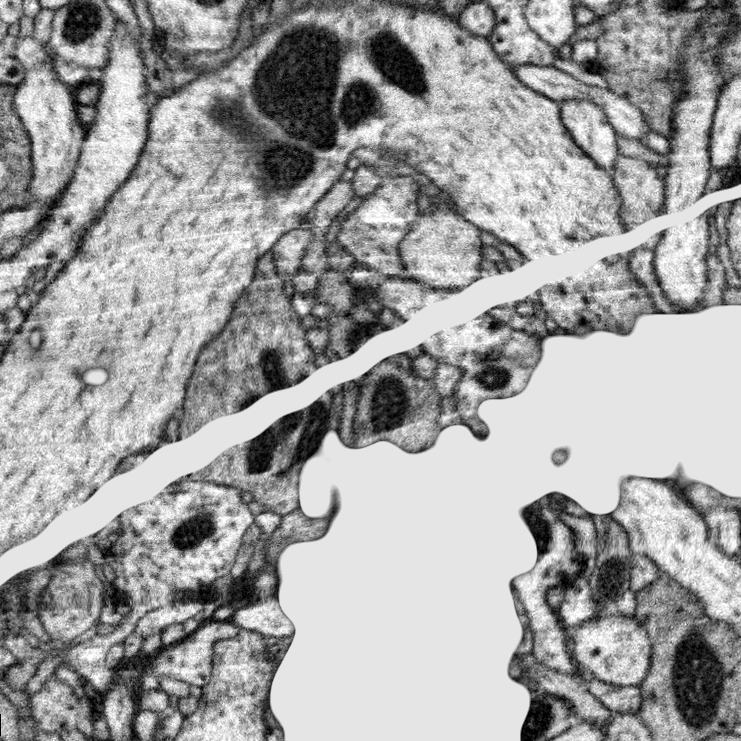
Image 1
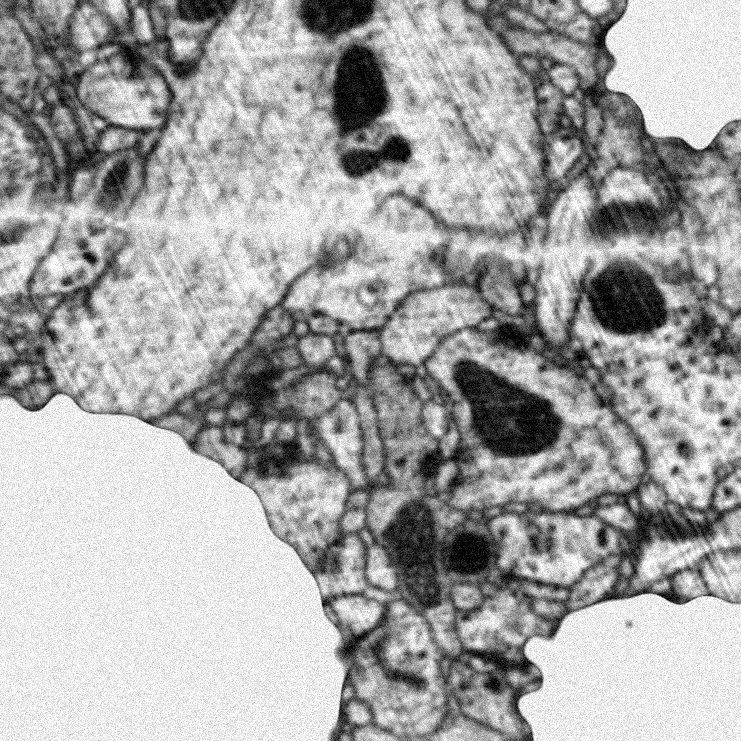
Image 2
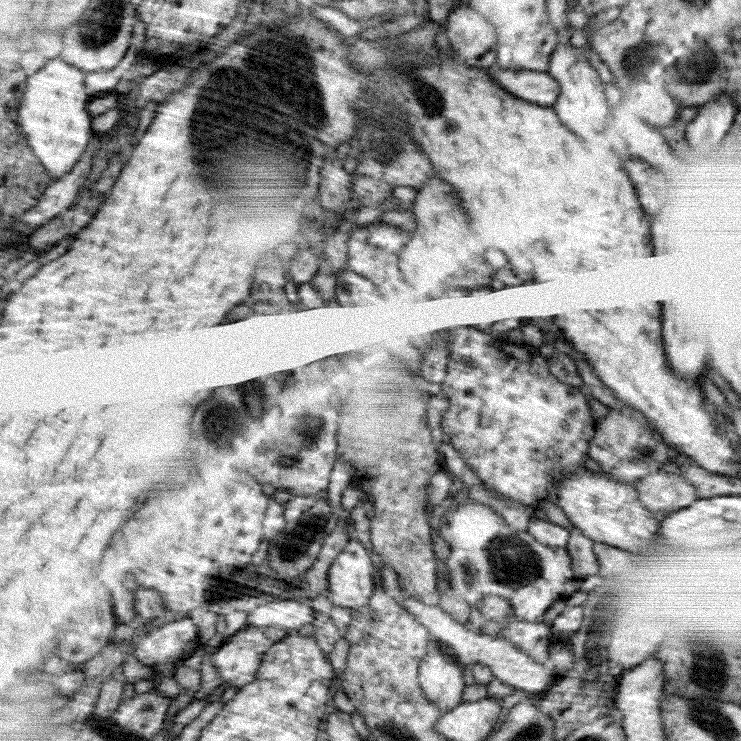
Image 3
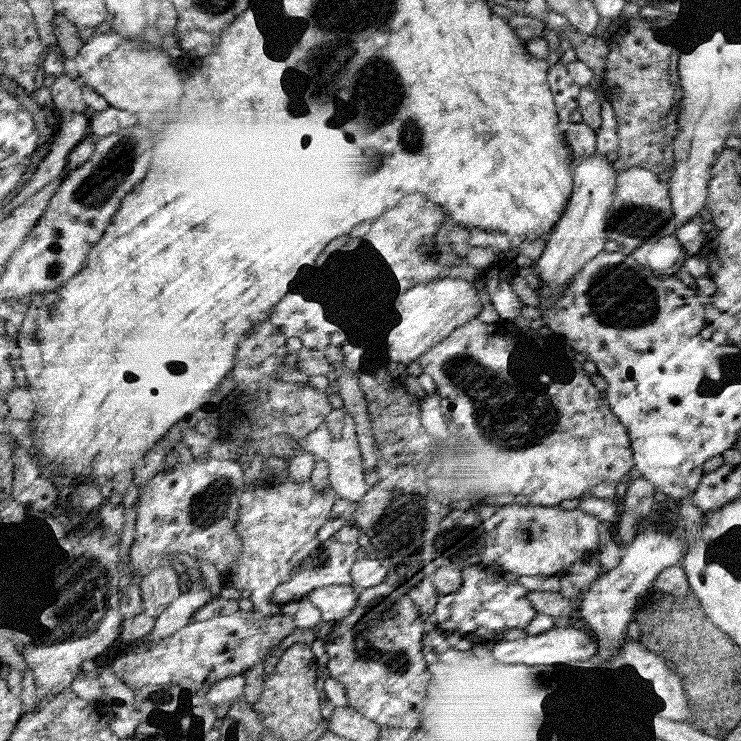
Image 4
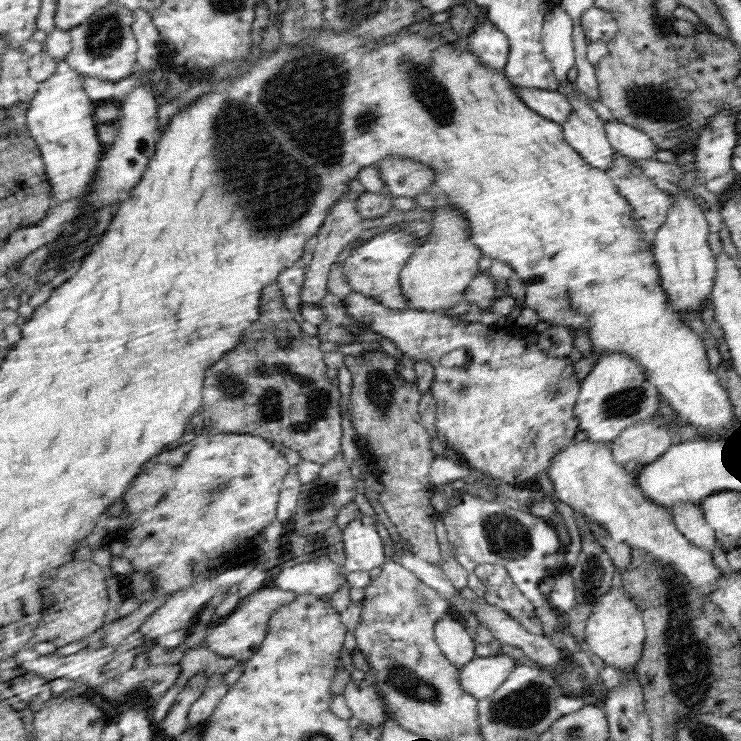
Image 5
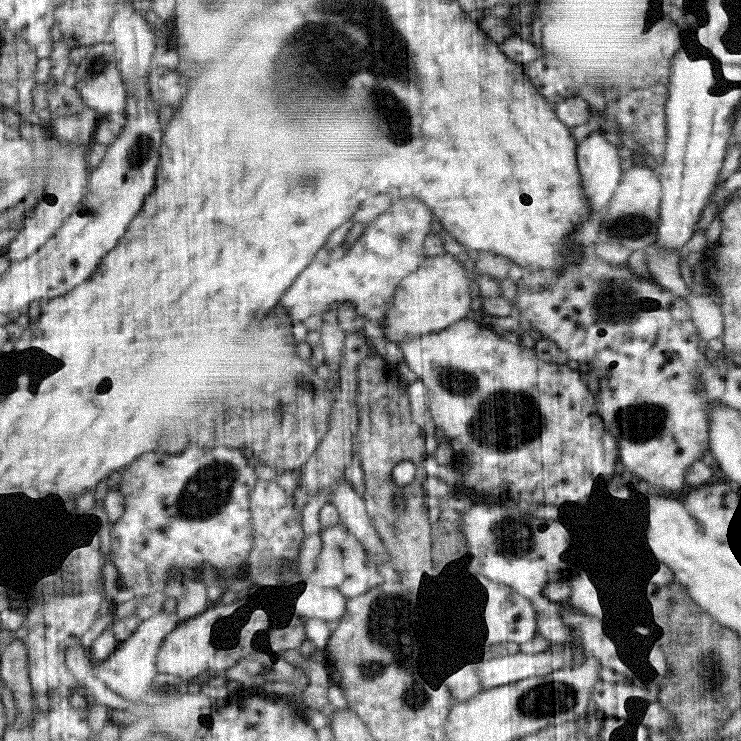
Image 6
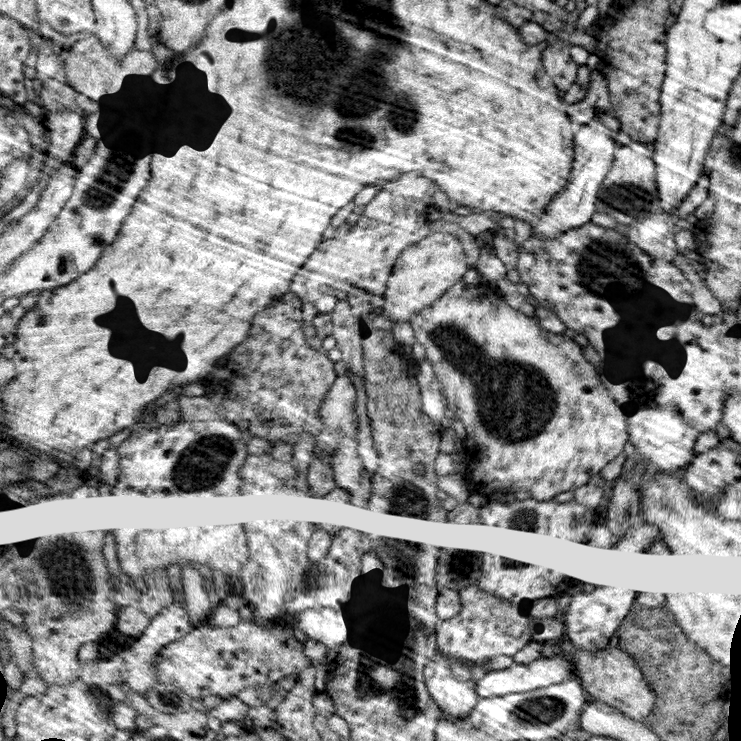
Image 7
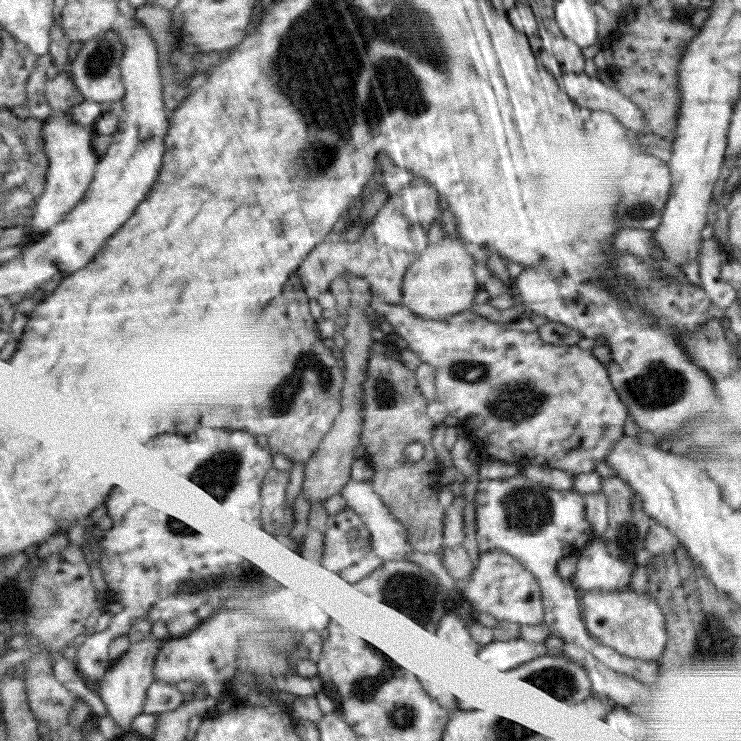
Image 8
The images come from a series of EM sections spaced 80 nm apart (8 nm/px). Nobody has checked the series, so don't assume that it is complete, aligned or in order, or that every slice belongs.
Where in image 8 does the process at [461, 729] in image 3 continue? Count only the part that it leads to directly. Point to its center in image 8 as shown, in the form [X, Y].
[498, 658]

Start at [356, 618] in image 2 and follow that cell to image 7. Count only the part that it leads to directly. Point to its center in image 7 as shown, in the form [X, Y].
[334, 627]

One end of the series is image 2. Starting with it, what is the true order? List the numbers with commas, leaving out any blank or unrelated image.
2, 4, 7, 6, 8, 1, 5, 3

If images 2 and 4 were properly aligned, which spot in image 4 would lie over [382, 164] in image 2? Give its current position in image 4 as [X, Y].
[397, 162]

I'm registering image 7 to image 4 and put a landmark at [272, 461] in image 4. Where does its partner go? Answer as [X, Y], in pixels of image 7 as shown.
[271, 427]

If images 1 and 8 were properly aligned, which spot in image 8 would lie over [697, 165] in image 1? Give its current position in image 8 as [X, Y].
[706, 163]

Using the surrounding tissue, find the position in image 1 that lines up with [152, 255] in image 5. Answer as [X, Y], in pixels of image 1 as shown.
[149, 229]

